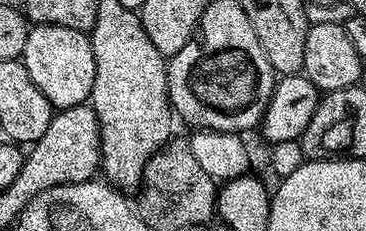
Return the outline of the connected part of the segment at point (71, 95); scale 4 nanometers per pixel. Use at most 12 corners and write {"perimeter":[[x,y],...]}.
{"perimeter":[[35,24],[20,59],[55,110],[89,101],[87,33]]}

